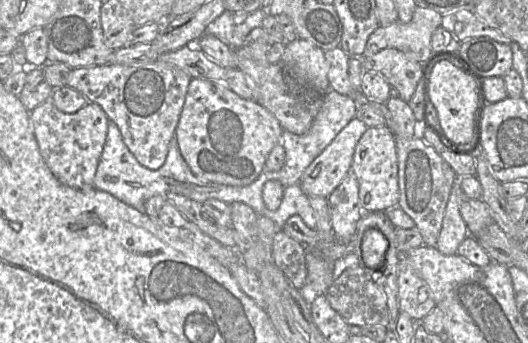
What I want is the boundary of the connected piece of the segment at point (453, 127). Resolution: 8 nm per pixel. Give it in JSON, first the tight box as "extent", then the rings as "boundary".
{"extent":[427,61,481,143],"boundary":[[[441,61],[432,69],[427,79],[430,100],[437,110],[441,130],[454,142],[469,143],[474,140],[476,120],[480,111],[481,91],[478,82],[449,61]]]}

